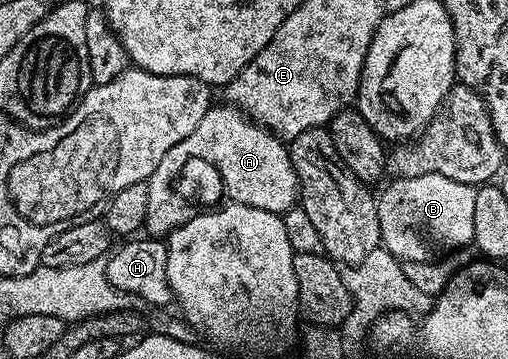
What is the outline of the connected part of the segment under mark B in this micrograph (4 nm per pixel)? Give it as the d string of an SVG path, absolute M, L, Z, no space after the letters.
M443 174L393 179L377 197L382 246L400 261L428 263L439 253L469 245L474 237L473 214L476 188Z

